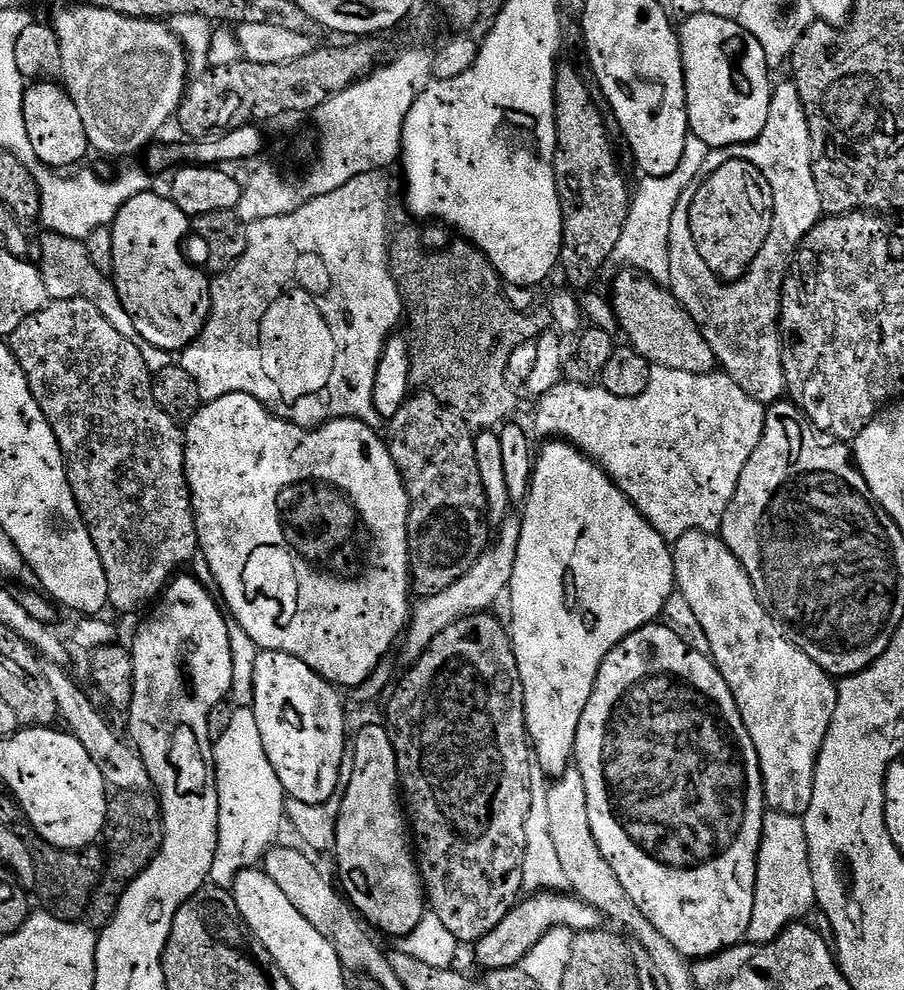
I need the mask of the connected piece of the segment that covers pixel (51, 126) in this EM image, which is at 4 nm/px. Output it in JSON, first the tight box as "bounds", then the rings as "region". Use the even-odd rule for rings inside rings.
{"bounds":[24,82,89,170],"region":[[[36,82],[25,91],[24,117],[26,118],[26,134],[30,134],[30,146],[34,146],[34,154],[43,164],[53,170],[66,170],[71,164],[76,164],[84,155],[89,155],[86,126],[82,126],[82,117],[78,114],[78,106],[69,98],[63,87],[56,82]]]}

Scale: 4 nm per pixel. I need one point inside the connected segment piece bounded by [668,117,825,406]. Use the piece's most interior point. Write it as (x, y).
(741, 320)

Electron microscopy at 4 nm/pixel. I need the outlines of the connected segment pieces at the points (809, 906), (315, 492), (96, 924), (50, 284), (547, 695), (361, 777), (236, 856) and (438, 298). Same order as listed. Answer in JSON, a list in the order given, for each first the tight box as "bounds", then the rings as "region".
[{"bounds":[747,811,816,944],"region":[[[765,811],[762,842],[756,859],[756,889],[747,943],[771,944],[790,925],[803,921],[804,915],[807,917],[816,907],[816,891],[803,819],[785,812]]]},{"bounds":[183,394,412,690],"region":[[[226,394],[217,400],[207,401],[194,414],[192,420],[187,421],[186,427],[183,429],[184,434],[184,473],[188,479],[188,489],[192,495],[192,513],[196,519],[196,533],[198,534],[199,555],[204,556],[204,560],[208,563],[208,568],[212,571],[212,576],[216,579],[216,584],[220,587],[219,595],[224,595],[223,603],[228,603],[227,611],[232,611],[231,619],[240,623],[240,628],[257,644],[257,649],[265,652],[285,652],[294,658],[298,658],[302,662],[306,662],[306,666],[310,666],[310,670],[314,670],[323,680],[328,681],[333,686],[339,686],[341,689],[349,690],[358,687],[360,683],[370,678],[371,672],[379,663],[382,663],[385,657],[392,652],[391,648],[397,647],[398,641],[401,639],[402,633],[408,627],[408,618],[410,615],[410,600],[408,604],[408,596],[412,592],[412,563],[410,562],[410,554],[408,553],[408,491],[400,477],[398,466],[394,462],[394,458],[390,454],[385,437],[381,435],[377,429],[366,426],[361,420],[330,420],[326,424],[320,425],[318,428],[300,428],[297,424],[291,424],[288,420],[284,420],[281,416],[274,416],[269,412],[268,407],[262,402],[258,402],[258,398],[254,398],[250,394]]]},{"bounds":[91,791,164,930],"region":[[[117,791],[108,802],[108,822],[106,825],[106,840],[108,836],[108,844],[106,843],[106,867],[104,877],[100,879],[100,884],[96,888],[96,892],[92,895],[91,927],[102,930],[112,921],[112,915],[118,910],[118,902],[120,895],[139,878],[142,870],[146,870],[146,866],[150,866],[150,862],[159,854],[160,847],[164,841],[164,813],[160,810],[160,801],[155,795],[148,792],[122,792]]]},{"bounds":[38,231,169,374],"region":[[[45,231],[44,237],[40,240],[40,260],[38,267],[42,278],[46,282],[46,290],[53,300],[69,300],[70,298],[84,298],[86,302],[92,302],[98,306],[102,318],[122,334],[122,338],[130,338],[134,346],[138,346],[138,351],[142,354],[142,362],[146,362],[149,372],[155,374],[162,369],[169,367],[169,353],[163,352],[161,348],[150,346],[138,330],[134,330],[134,322],[130,314],[126,314],[126,306],[122,306],[120,295],[116,292],[116,285],[109,277],[98,272],[97,267],[90,262],[90,255],[87,253],[87,246],[83,240],[64,237],[60,233]]]},{"bounds":[507,442,676,778],"region":[[[548,442],[544,449],[539,449],[538,455],[534,460],[534,467],[532,470],[532,486],[528,490],[528,498],[522,505],[522,519],[520,522],[520,541],[518,542],[518,562],[514,562],[514,578],[512,584],[509,586],[507,595],[512,596],[512,624],[510,620],[510,635],[512,638],[512,649],[516,655],[516,661],[518,662],[518,670],[520,671],[520,677],[522,678],[522,686],[524,687],[524,721],[528,727],[528,738],[532,746],[534,753],[534,760],[537,765],[544,768],[544,772],[548,778],[558,778],[563,772],[568,771],[570,765],[574,760],[574,753],[576,751],[576,739],[578,738],[578,722],[582,722],[582,710],[586,710],[586,702],[590,702],[590,694],[594,690],[596,685],[596,679],[598,678],[598,670],[602,666],[602,662],[606,657],[615,650],[623,640],[630,634],[634,634],[640,628],[645,628],[647,624],[653,623],[663,613],[664,607],[668,599],[672,597],[673,591],[676,588],[676,575],[674,574],[674,562],[672,561],[672,549],[669,541],[664,539],[662,534],[658,534],[658,530],[654,530],[654,526],[650,526],[650,522],[633,504],[630,502],[630,498],[626,496],[624,491],[613,484],[612,479],[600,468],[599,464],[593,462],[593,460],[584,455],[580,449],[575,448],[574,445],[567,442]]]},{"bounds":[334,723,426,938],"region":[[[383,723],[368,724],[357,734],[356,745],[354,745],[353,748],[351,745],[350,748],[350,768],[351,764],[352,773],[350,773],[349,776],[347,773],[346,783],[343,785],[344,797],[342,798],[340,817],[338,818],[338,826],[336,827],[336,850],[334,859],[336,859],[337,866],[340,867],[340,880],[338,879],[338,884],[348,903],[356,909],[357,913],[359,913],[359,915],[363,917],[373,929],[376,927],[378,931],[385,932],[388,936],[399,938],[406,934],[410,934],[410,930],[414,930],[414,926],[418,926],[418,922],[424,917],[426,911],[426,893],[424,891],[424,882],[420,878],[418,860],[414,855],[413,845],[410,843],[410,828],[406,823],[405,809],[402,807],[402,796],[398,791],[400,788],[400,775],[398,774],[398,762],[396,761],[396,755],[394,754],[394,746],[388,737],[388,729]]]},{"bounds":[210,707,286,889],"region":[[[251,707],[233,711],[230,726],[214,742],[212,753],[218,790],[218,850],[210,880],[215,887],[231,889],[238,874],[257,867],[268,849],[279,841],[280,827],[286,824],[286,793],[278,774],[274,774],[274,766],[270,766],[270,758],[266,758],[258,718],[254,718]]]},{"bounds":[388,236,553,430],"region":[[[400,236],[391,241],[388,249],[388,267],[392,270],[392,277],[400,291],[400,297],[404,299],[406,309],[406,324],[408,320],[408,332],[406,331],[406,339],[408,349],[410,350],[410,378],[413,385],[417,389],[427,390],[432,395],[438,397],[443,404],[447,404],[452,408],[464,421],[476,430],[492,430],[497,426],[503,425],[509,419],[508,416],[516,408],[516,396],[512,393],[512,388],[508,385],[508,363],[512,360],[512,355],[523,346],[524,343],[535,342],[553,327],[552,315],[548,310],[542,312],[516,312],[514,305],[508,301],[505,285],[500,279],[500,275],[494,270],[494,266],[486,258],[486,254],[482,254],[482,250],[478,250],[474,245],[468,243],[463,238],[456,238],[449,248],[444,248],[441,252],[427,252],[424,249],[424,240],[420,236]]]}]

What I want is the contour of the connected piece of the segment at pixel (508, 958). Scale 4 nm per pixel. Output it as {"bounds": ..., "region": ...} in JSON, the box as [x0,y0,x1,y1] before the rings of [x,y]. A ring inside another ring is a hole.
{"bounds":[476,890,601,973],"region":[[[544,890],[532,895],[536,896],[530,897],[529,900],[521,899],[516,907],[510,910],[510,914],[506,914],[506,918],[502,918],[502,922],[498,922],[494,930],[490,930],[490,934],[476,941],[476,960],[485,973],[523,965],[529,959],[532,948],[551,928],[569,928],[575,934],[594,932],[601,927],[600,912],[571,894],[557,894],[552,890]]]}

